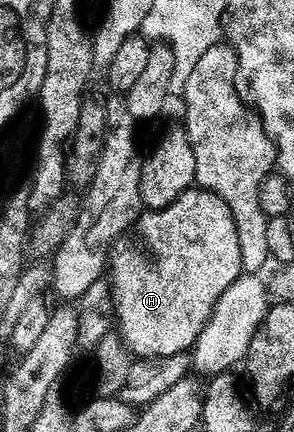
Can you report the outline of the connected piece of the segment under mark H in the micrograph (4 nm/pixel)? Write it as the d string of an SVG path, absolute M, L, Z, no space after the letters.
M192 186L185 189L169 206L156 208L154 210L140 211L139 217L135 220L132 227L128 228L122 236L115 242L109 257L109 283L111 295L115 302L114 319L117 321L118 335L123 337L123 343L127 345L127 351L136 357L144 356L164 356L165 354L177 354L194 349L195 340L201 334L205 322L213 314L213 306L217 306L217 298L229 290L229 286L243 272L241 262L241 246L237 242L237 226L233 222L233 214L229 206L217 194L213 194L207 188Z

